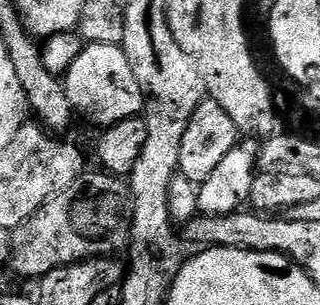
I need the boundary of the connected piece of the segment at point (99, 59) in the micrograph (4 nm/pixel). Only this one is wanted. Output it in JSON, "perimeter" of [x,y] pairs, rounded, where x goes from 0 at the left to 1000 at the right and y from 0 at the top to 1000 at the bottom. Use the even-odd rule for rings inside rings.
{"perimeter":[[[272,144],[241,200],[200,252],[209,318],[244,370],[263,374],[313,420],[338,420],[391,387],[438,377],[453,318],[438,272],[416,249],[416,223],[375,151]]]}

